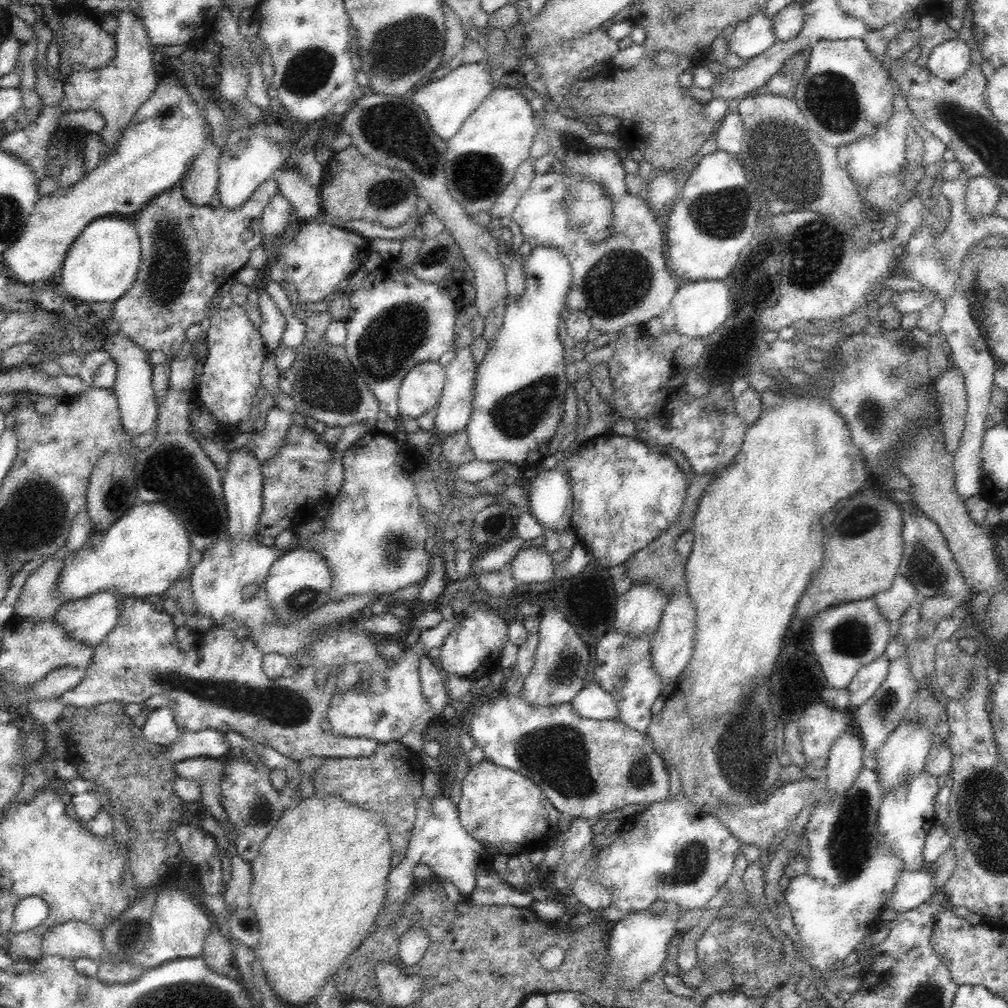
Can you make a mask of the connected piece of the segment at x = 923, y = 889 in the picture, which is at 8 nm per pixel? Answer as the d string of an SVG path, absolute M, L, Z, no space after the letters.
M904 869L896 882L890 908L897 913L910 910L927 901L934 893L936 889L930 869Z

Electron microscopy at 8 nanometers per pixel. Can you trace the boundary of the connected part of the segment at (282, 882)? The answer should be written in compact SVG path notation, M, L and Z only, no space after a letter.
M316 797L302 798L298 804L286 809L278 819L269 835L262 841L258 856L251 862L253 881L250 889L249 907L255 912L258 921L260 936L256 944L255 956L262 964L266 978L270 983L272 991L279 1001L289 1007L304 1007L311 1005L316 996L320 994L322 988L330 978L342 968L360 943L377 927L379 918L383 915L384 905L388 890L387 878L392 869L391 856L392 845L390 845L390 833L386 827L386 821L376 813L376 811L362 809L358 806L346 803L340 797Z

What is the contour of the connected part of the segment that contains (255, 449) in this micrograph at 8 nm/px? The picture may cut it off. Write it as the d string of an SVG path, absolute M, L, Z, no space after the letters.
M274 406L267 414L263 431L250 433L247 449L260 461L271 459L284 446L293 424L291 412Z

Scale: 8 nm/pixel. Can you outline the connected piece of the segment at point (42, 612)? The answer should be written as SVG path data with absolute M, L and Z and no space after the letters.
M64 558L47 560L29 574L22 594L15 604L14 616L26 620L52 620L64 599L58 593L58 578L64 567Z

